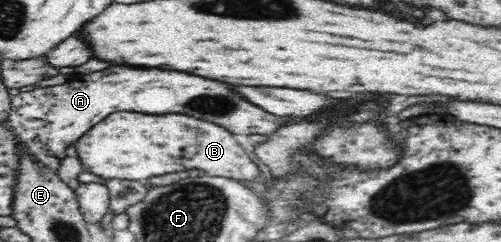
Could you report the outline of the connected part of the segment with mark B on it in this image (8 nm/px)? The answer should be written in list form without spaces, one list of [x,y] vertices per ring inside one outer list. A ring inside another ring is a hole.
[[[115,112],[109,114],[109,118],[101,120],[93,130],[85,133],[77,140],[77,156],[83,166],[83,170],[101,177],[105,180],[133,180],[148,181],[155,176],[181,172],[181,170],[203,170],[208,176],[219,176],[235,180],[259,180],[259,166],[251,161],[245,150],[237,143],[233,133],[226,128],[203,122],[199,118],[191,118],[185,114],[137,114],[137,112]]]

